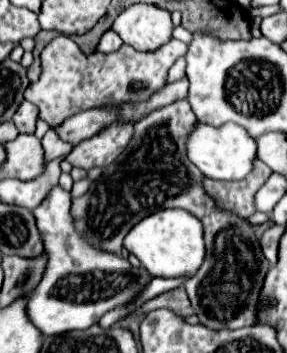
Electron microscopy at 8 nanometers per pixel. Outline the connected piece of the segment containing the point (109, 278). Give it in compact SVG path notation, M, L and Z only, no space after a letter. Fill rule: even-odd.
M56 187L56 191L52 191L52 195L48 195L48 199L44 199L44 203L32 211L48 263L40 285L28 299L26 311L30 321L44 335L58 335L74 329L84 331L98 323L104 313L130 305L152 281L152 275L144 267L132 267L122 255L98 249L84 239L84 235L80 235L80 231L74 227L70 205L70 193ZM78 295L84 295L86 299L78 303Z

